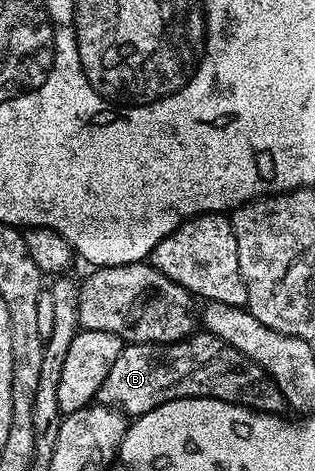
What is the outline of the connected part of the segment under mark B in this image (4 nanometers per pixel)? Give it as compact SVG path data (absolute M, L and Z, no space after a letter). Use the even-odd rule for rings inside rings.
M195 333L175 343L126 343L116 361L112 361L112 367L104 377L96 399L99 404L113 407L130 417L140 417L154 407L177 399L219 399L239 403L252 411L271 413L285 412L288 407L276 381L263 367L256 365L256 361L244 357L240 349L220 341L209 333Z

